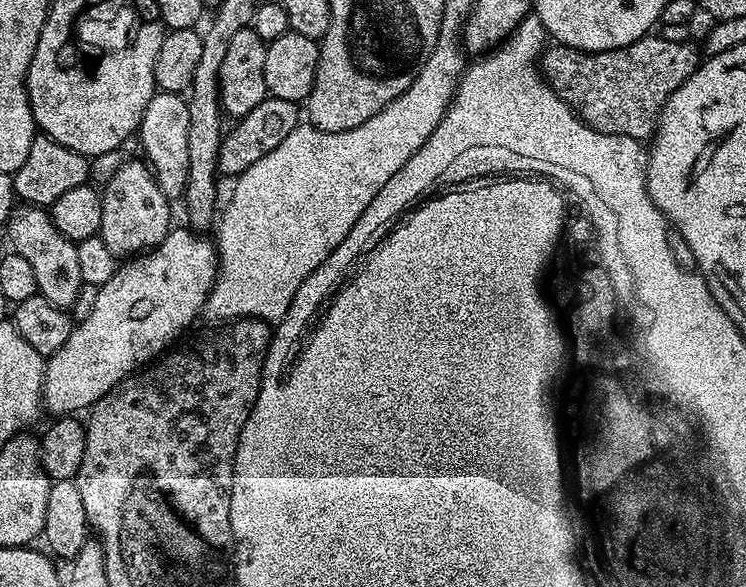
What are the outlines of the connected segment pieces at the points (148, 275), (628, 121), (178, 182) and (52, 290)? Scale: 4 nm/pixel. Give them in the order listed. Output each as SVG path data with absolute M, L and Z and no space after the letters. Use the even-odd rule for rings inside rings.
M173 227L159 248L151 249L135 258L128 258L117 267L114 278L101 288L95 289L92 309L84 316L84 321L72 329L70 338L62 345L62 350L47 357L44 365L43 407L59 418L69 414L80 414L91 409L114 385L137 371L138 366L155 361L169 347L168 340L179 341L184 331L201 315L204 303L216 280L216 246L207 235L187 227Z
M649 34L630 46L605 52L579 52L577 48L550 46L545 49L542 58L542 71L548 85L576 111L579 119L594 130L644 142L655 133L656 122L670 94L674 94L674 90L678 90L678 86L682 86L682 82L686 82L686 78L690 78L690 74L694 74L694 70L702 63L698 48L697 52L692 42L670 42L660 34Z
M157 91L140 119L138 140L140 136L140 148L144 151L143 159L152 169L162 194L169 198L183 197L184 187L188 185L190 170L190 150L186 143L188 135L190 135L190 110L187 99L179 92Z
M21 203L13 207L8 215L6 225L11 251L16 252L34 269L34 282L36 291L44 296L54 306L65 310L71 309L71 304L80 296L80 288L84 279L78 267L77 241L68 240L54 226L51 215L43 207Z

